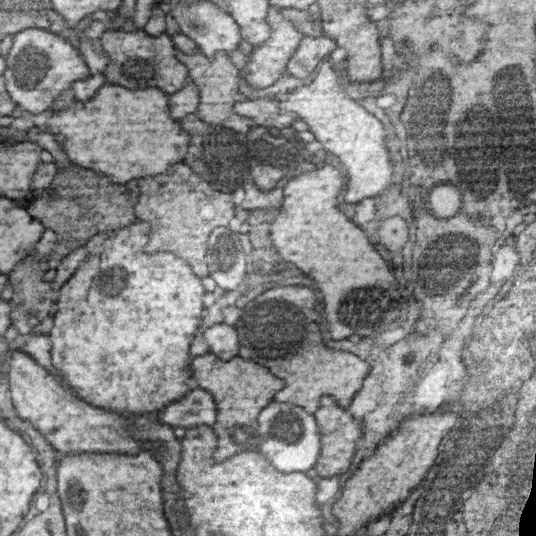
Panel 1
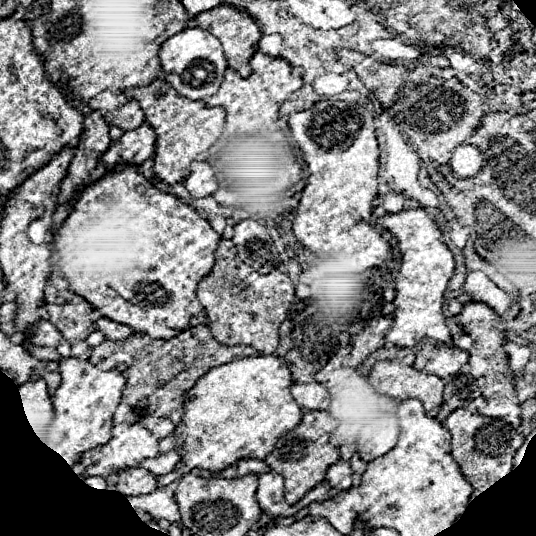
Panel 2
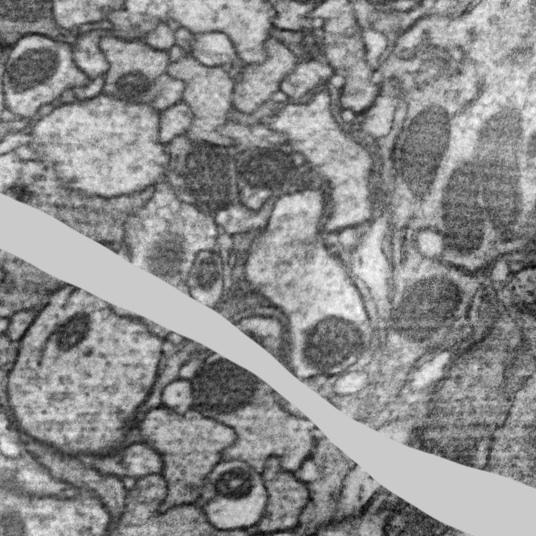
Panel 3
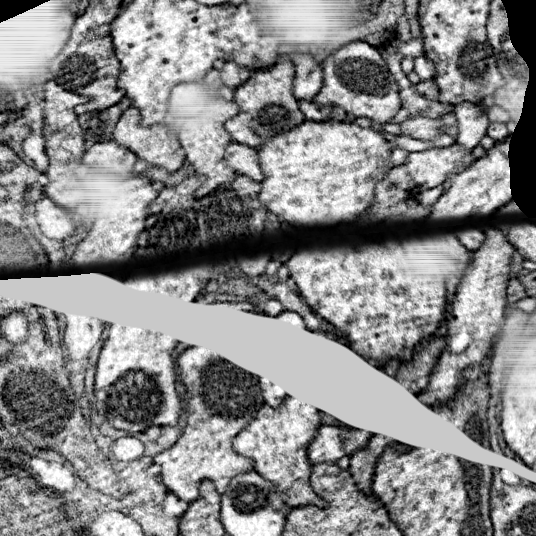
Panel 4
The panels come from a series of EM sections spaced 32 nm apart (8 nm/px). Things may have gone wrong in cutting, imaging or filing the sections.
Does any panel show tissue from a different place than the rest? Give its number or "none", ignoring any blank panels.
none

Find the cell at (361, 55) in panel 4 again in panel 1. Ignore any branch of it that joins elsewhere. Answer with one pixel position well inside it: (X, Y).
(41, 67)

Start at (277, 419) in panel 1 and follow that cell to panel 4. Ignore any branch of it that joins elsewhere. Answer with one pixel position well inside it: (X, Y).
(253, 512)

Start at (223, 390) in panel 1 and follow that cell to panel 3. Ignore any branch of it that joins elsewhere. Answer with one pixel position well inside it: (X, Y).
(192, 445)

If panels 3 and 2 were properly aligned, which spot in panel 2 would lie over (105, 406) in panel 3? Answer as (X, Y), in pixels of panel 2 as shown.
(138, 212)

